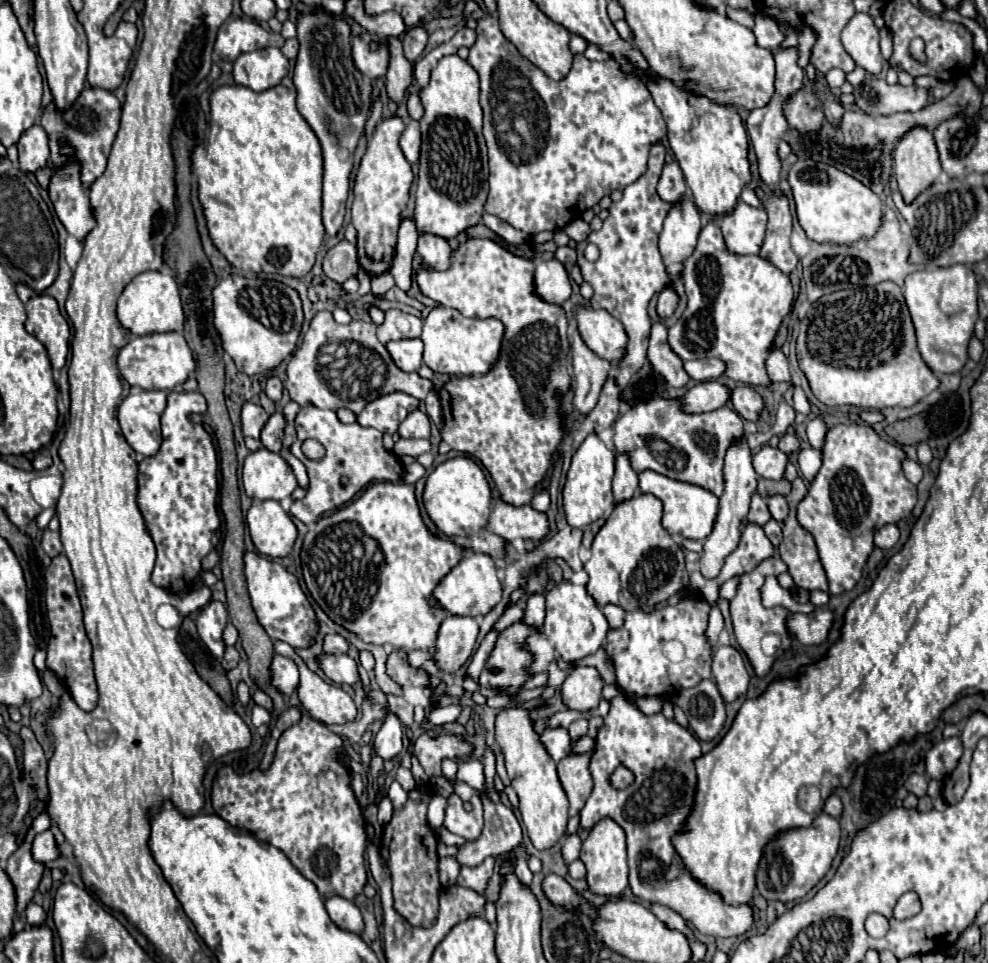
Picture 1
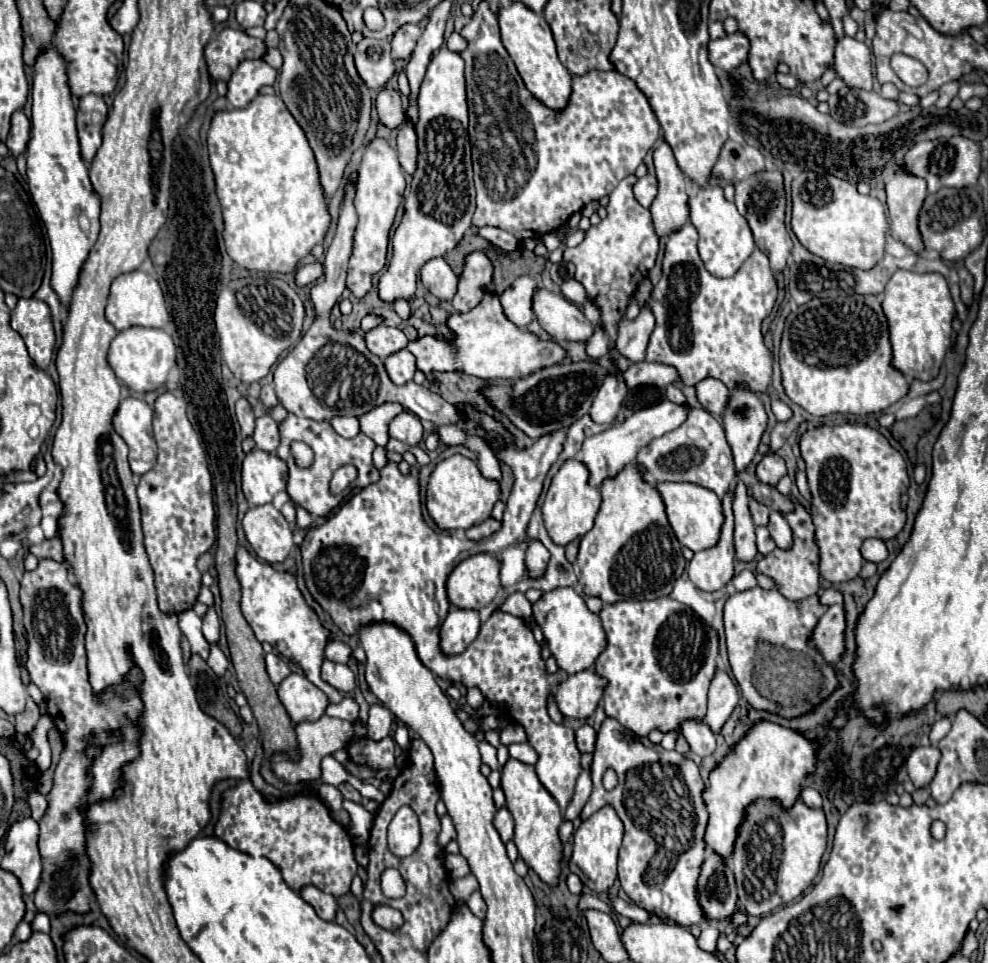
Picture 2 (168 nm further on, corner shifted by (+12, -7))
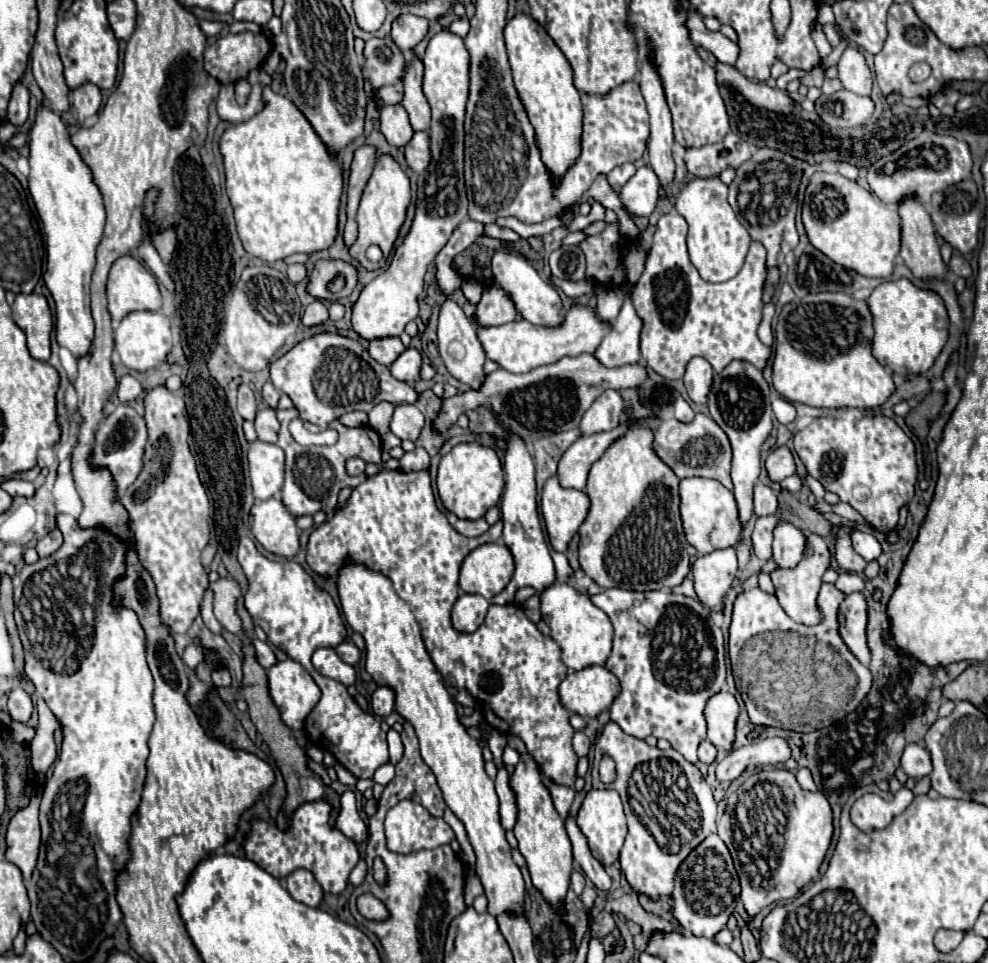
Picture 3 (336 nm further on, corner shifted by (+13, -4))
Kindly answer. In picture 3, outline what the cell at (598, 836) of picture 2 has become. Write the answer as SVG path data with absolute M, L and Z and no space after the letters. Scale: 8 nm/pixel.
M591 788L585 794L585 800L577 812L577 824L581 828L581 832L587 836L589 840L589 848L591 854L603 864L609 866L619 858L625 834L627 834L627 822L625 822L625 814L623 814L623 804L621 798L615 790L595 790Z

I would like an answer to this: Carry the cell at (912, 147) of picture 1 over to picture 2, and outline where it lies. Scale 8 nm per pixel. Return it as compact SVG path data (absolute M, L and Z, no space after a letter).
M896 165L894 175L886 183L890 231L904 245L920 251L920 235L916 231L916 215L924 203L928 189L922 177L908 173L904 165Z

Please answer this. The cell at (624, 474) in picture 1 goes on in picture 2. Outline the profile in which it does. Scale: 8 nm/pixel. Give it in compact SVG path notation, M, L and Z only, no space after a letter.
M662 401L658 405L652 405L652 407L636 411L632 417L628 417L618 427L610 427L608 431L598 433L598 435L586 439L584 445L582 445L582 461L584 461L584 465L590 471L590 483L592 483L592 487L600 489L606 479L616 477L624 467L628 467L634 461L636 451L640 447L644 447L646 443L650 443L656 437L662 437L668 431L678 429L686 421L688 413L690 413L690 405L688 403L676 405L672 401Z

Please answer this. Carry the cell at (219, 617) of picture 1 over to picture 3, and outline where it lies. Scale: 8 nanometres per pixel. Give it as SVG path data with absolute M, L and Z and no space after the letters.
M191 644L183 652L183 664L187 668L195 668L203 660L203 648L199 644Z

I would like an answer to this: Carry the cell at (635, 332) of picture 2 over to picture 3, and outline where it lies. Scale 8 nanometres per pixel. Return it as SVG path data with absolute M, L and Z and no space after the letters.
M625 296L623 308L615 320L615 326L611 328L611 332L603 338L603 342L595 350L595 358L607 368L637 364L641 360L641 356L639 356L641 326L643 326L643 322L639 320L639 316L631 304L631 298Z

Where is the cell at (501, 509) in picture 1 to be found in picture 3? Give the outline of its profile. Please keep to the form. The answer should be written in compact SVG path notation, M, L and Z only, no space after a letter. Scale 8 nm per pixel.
M479 518L479 520L455 520L453 528L467 538L475 538L475 536L483 534L483 518Z

